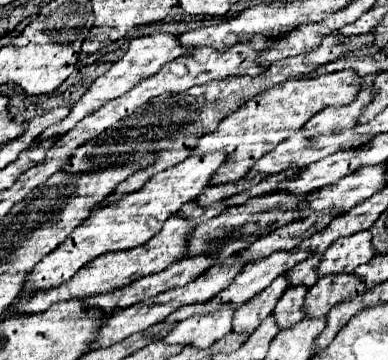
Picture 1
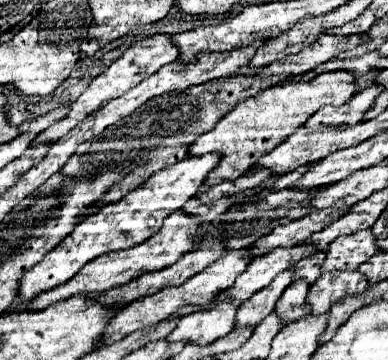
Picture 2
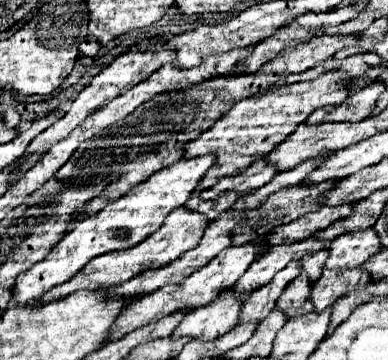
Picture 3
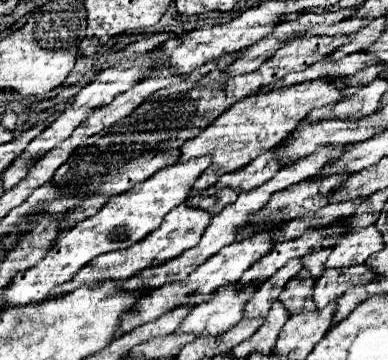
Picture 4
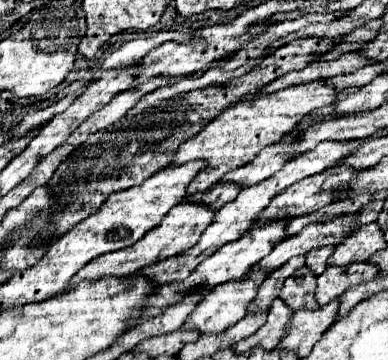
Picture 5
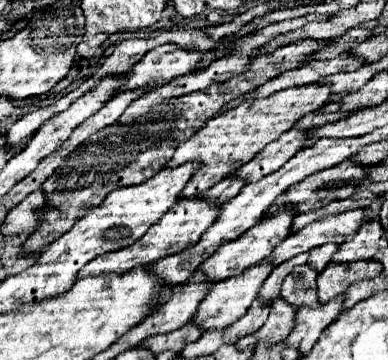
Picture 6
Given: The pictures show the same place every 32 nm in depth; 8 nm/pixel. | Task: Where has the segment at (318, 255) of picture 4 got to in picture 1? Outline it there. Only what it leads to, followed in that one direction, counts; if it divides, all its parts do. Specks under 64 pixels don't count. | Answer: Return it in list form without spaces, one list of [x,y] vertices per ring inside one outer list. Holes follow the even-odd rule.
[[[308,256],[306,260],[302,260],[300,264],[296,264],[292,270],[286,272],[288,276],[288,286],[296,288],[296,286],[304,286],[304,288],[312,288],[312,284],[316,284],[318,276],[316,276],[316,268],[320,264],[322,256]]]

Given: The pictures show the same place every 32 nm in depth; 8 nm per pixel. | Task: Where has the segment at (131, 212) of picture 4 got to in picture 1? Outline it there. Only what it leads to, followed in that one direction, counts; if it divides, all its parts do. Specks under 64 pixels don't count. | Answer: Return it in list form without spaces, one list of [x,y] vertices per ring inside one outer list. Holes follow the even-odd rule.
[[[212,152],[212,154],[192,154],[184,162],[180,162],[174,168],[168,168],[164,172],[158,172],[152,180],[148,180],[138,192],[124,194],[118,202],[106,204],[98,210],[94,210],[52,256],[44,256],[40,264],[36,264],[34,272],[28,276],[28,282],[24,286],[24,292],[36,292],[44,288],[54,288],[56,284],[62,284],[70,280],[84,264],[90,260],[106,254],[106,252],[118,252],[118,250],[132,250],[140,244],[146,244],[156,232],[160,232],[164,220],[168,216],[176,214],[182,204],[192,202],[200,196],[200,192],[210,186],[212,174],[226,162],[226,152]]]

